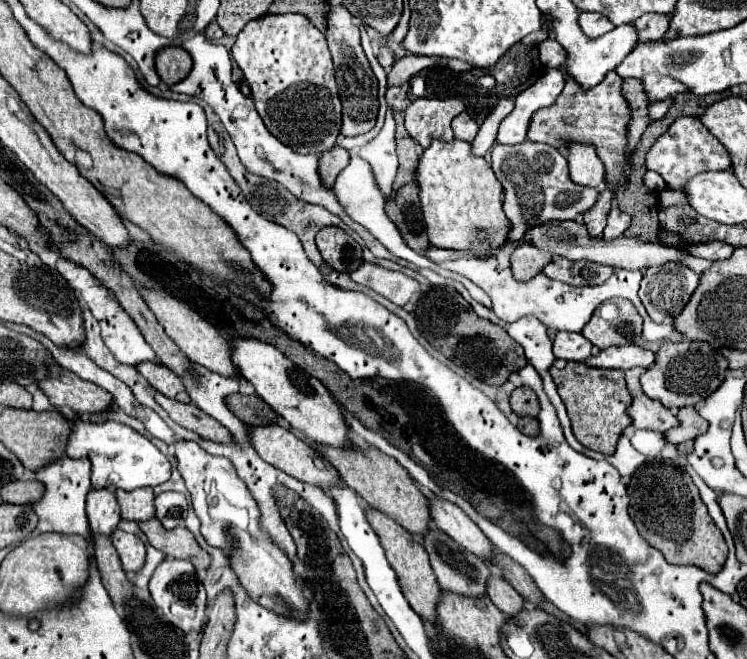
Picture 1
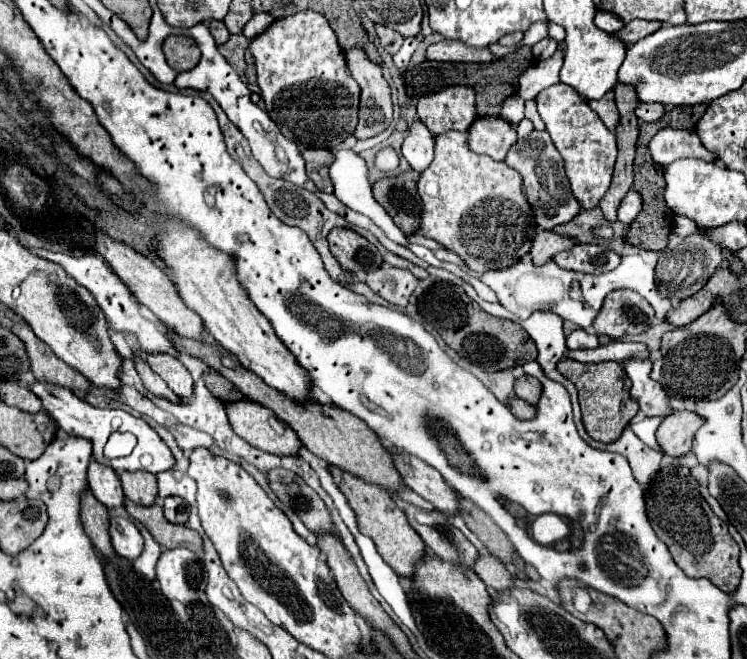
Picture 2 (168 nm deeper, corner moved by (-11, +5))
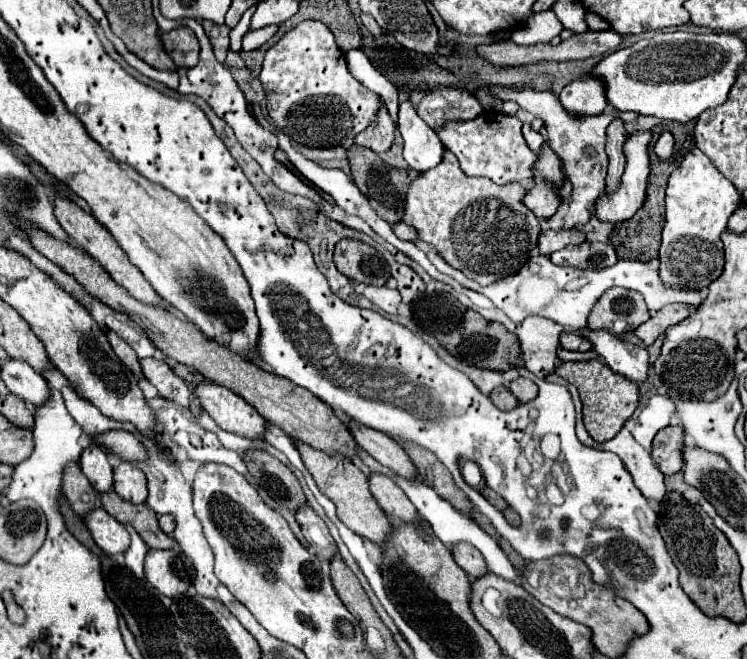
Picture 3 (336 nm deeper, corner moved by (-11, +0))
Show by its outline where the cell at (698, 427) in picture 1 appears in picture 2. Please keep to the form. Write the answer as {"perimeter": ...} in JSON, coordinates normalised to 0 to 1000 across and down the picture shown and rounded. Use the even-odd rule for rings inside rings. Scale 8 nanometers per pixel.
{"perimeter":[[[909,624],[893,630],[880,651],[880,672],[885,684],[898,693],[912,693],[922,687],[930,654],[938,645],[941,645],[941,633],[925,624]]]}

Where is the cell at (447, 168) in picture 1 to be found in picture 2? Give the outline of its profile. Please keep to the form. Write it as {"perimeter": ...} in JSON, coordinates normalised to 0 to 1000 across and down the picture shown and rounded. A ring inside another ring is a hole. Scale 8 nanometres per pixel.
{"perimeter":[[[625,202],[585,205],[582,241],[564,263],[558,293],[566,308],[564,354],[612,384],[631,411],[644,417],[657,408],[676,408],[676,390],[687,399],[708,384],[719,338],[700,293],[697,266],[679,247],[633,232],[625,223]]]}

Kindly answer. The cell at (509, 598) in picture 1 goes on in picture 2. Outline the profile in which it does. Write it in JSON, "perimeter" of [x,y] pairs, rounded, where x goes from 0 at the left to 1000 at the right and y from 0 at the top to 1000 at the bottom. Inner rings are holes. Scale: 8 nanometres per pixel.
{"perimeter":[[[641,842],[639,845],[639,857],[633,857],[633,866],[652,888],[652,894],[676,897],[679,891],[689,888],[689,882],[684,879],[681,863],[660,842]]]}

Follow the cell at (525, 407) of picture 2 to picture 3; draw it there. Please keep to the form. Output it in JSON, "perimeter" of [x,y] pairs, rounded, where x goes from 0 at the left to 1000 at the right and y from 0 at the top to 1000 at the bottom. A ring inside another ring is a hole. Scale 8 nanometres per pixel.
{"perimeter":[[[665,589],[665,595],[660,595],[657,607],[660,607],[660,613],[665,613],[671,622],[687,622],[687,619],[695,613],[692,604],[689,604],[679,589]]]}

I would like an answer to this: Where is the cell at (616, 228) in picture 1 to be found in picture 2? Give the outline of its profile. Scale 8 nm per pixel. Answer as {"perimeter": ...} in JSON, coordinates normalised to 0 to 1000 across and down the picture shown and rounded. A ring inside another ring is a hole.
{"perimeter":[[[845,287],[845,290],[837,296],[837,302],[831,305],[829,317],[826,317],[826,323],[829,323],[826,332],[834,335],[837,341],[842,341],[842,335],[847,335],[855,320],[858,320],[858,296]]]}

